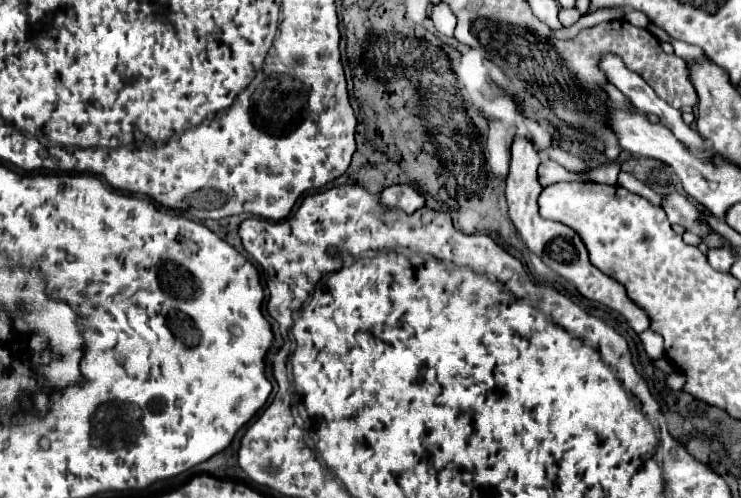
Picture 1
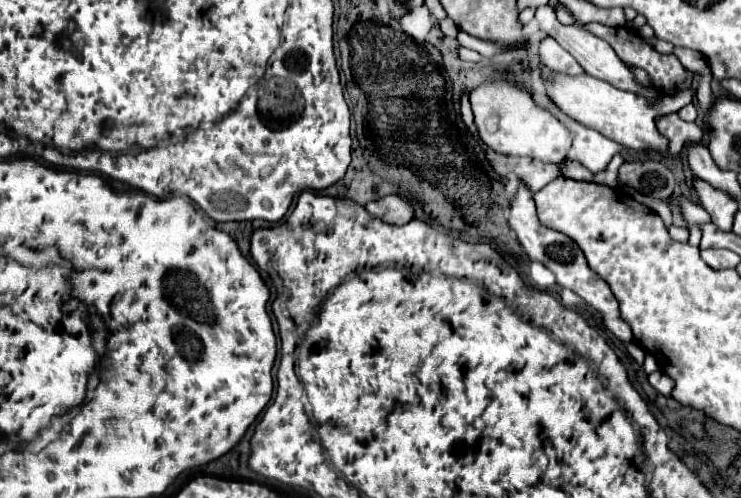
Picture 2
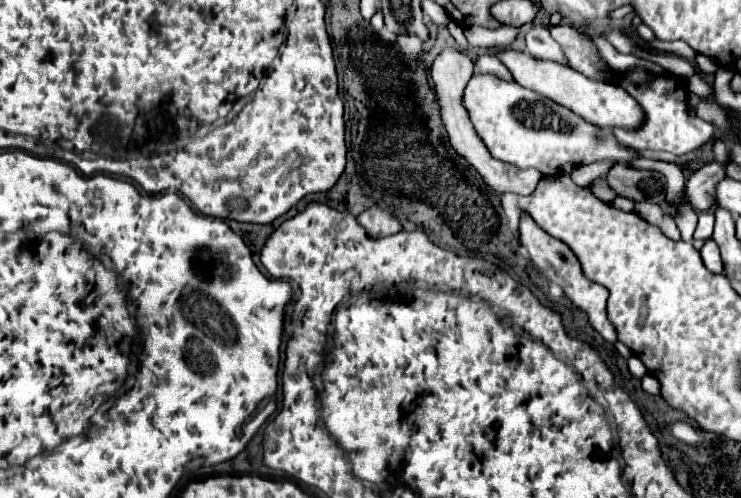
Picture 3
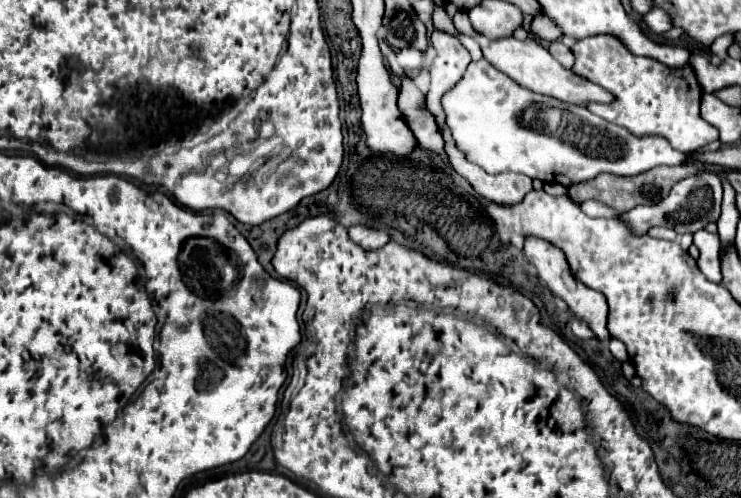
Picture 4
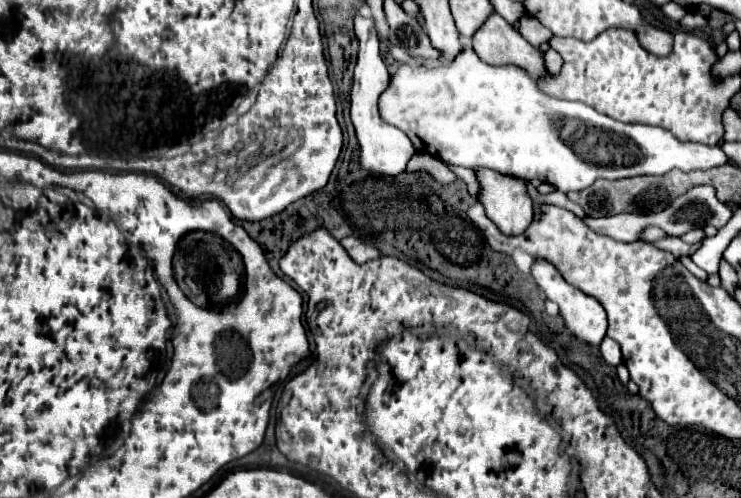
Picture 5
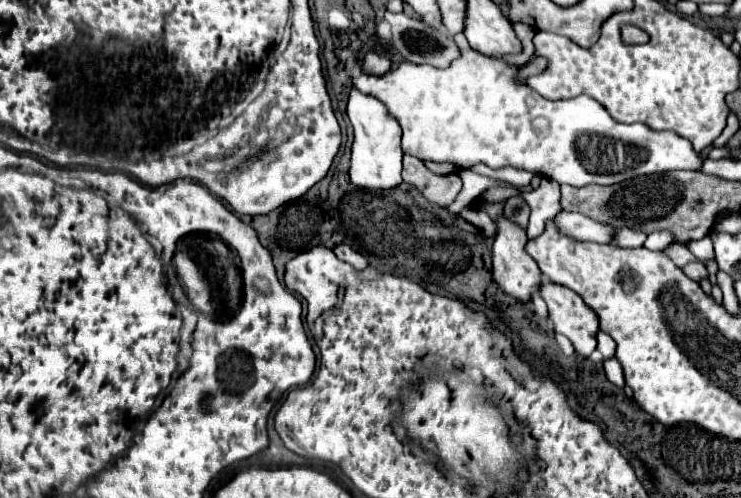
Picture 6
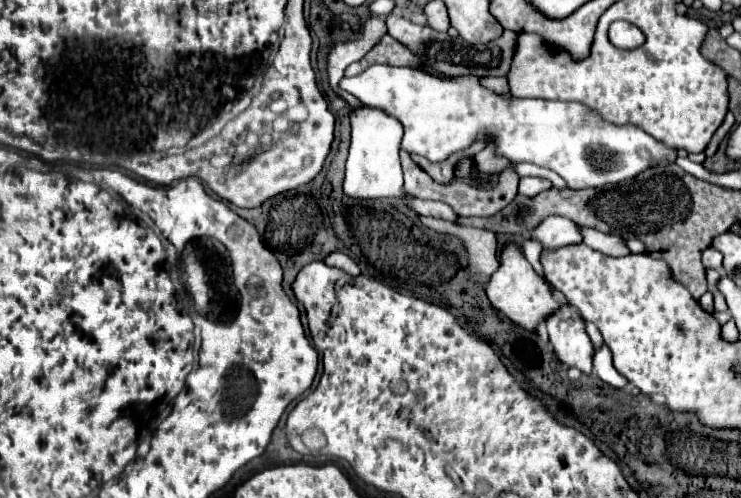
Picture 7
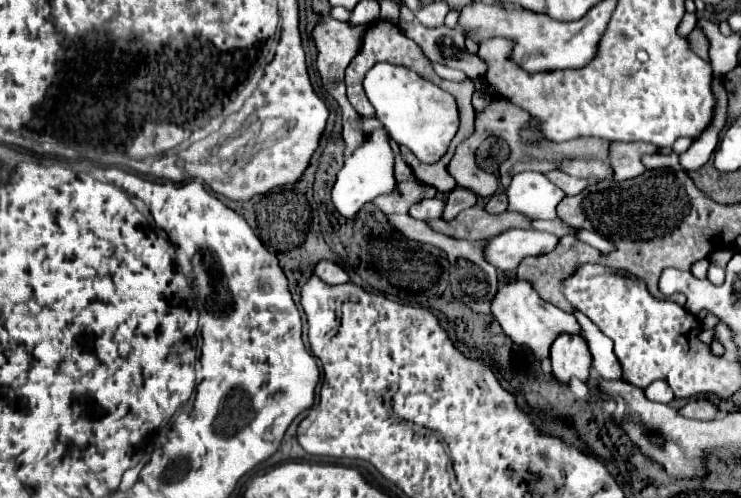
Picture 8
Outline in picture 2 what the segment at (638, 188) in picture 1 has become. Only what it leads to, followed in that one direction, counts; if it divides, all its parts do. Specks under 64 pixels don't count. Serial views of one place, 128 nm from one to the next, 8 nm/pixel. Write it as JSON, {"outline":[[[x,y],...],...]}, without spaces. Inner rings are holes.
{"outline":[[[682,200],[682,214],[684,214],[684,218],[690,222],[690,224],[706,224],[706,222],[710,222],[710,214],[704,210],[704,208],[700,208],[700,206],[696,206],[696,204],[692,204],[690,200]]]}

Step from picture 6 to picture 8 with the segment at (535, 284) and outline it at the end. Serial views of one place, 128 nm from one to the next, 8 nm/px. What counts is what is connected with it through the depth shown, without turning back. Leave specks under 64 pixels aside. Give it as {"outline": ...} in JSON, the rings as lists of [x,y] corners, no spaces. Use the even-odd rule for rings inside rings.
{"outline":[[[510,276],[510,280],[498,288],[496,298],[492,300],[492,314],[500,322],[504,334],[514,344],[528,348],[532,352],[534,360],[548,358],[550,346],[556,340],[556,336],[576,334],[576,330],[580,330],[580,324],[572,314],[566,314],[560,308],[556,308],[554,304],[544,302],[528,282],[516,280],[514,276]]]}

